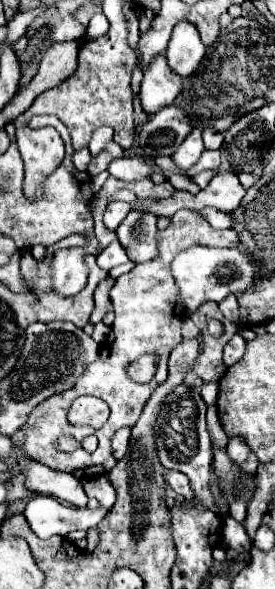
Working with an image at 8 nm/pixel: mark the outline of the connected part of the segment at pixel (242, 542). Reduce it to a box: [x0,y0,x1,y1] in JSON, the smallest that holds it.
[223,517,251,563]

